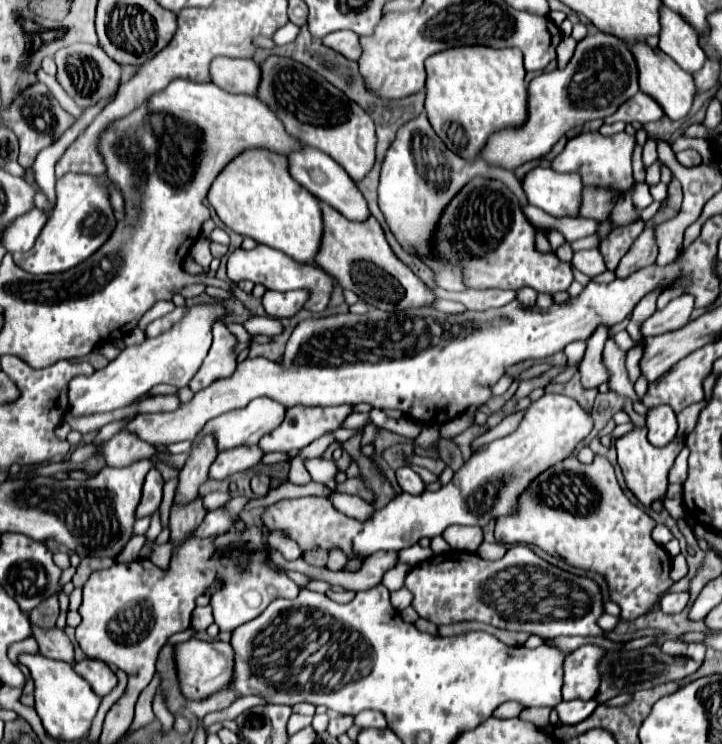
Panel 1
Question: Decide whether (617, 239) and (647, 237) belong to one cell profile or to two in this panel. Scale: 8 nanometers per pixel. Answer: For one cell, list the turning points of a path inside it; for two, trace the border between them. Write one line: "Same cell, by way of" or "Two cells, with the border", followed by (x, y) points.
Two cells, with the border (615, 271), (620, 260), (622, 260), (626, 252), (630, 250), (632, 244), (636, 241), (636, 238), (645, 229)

